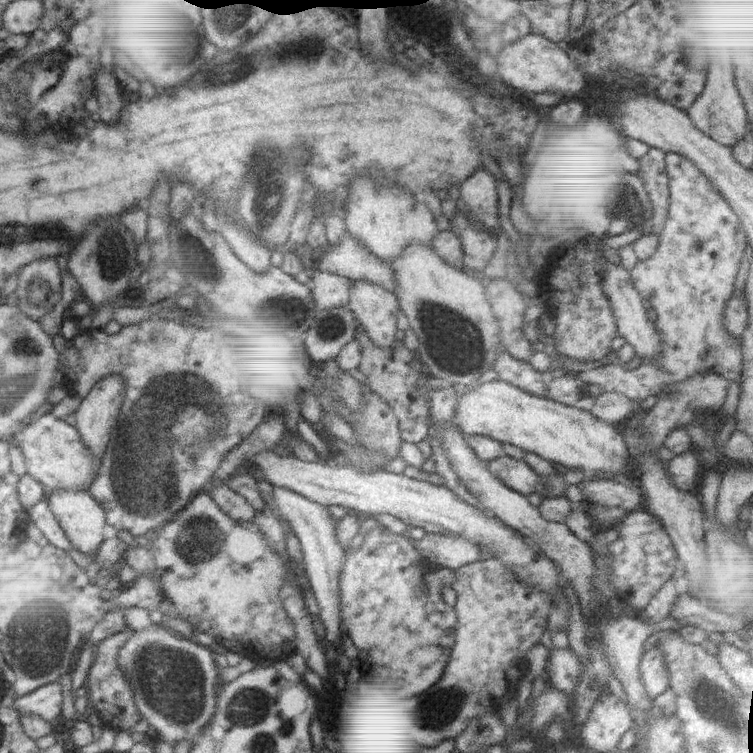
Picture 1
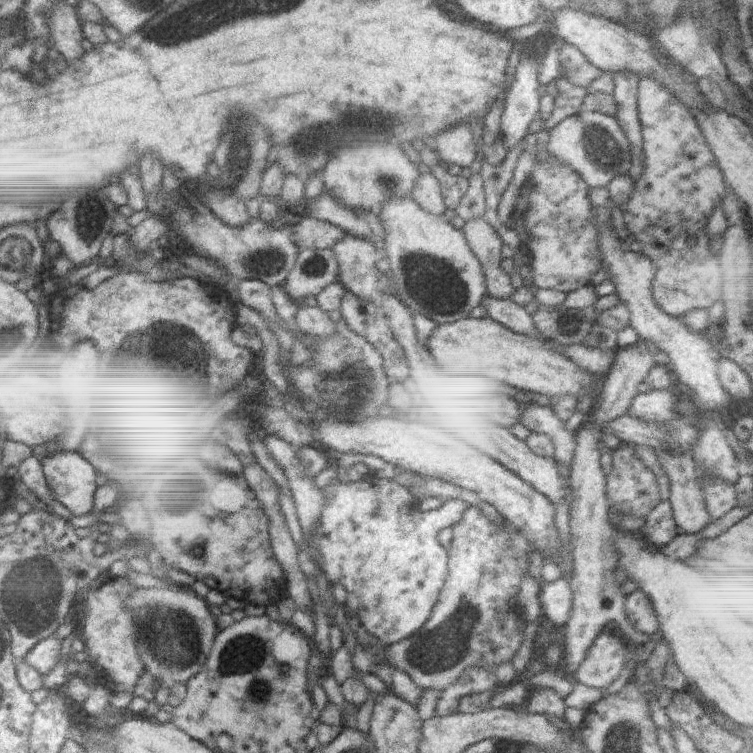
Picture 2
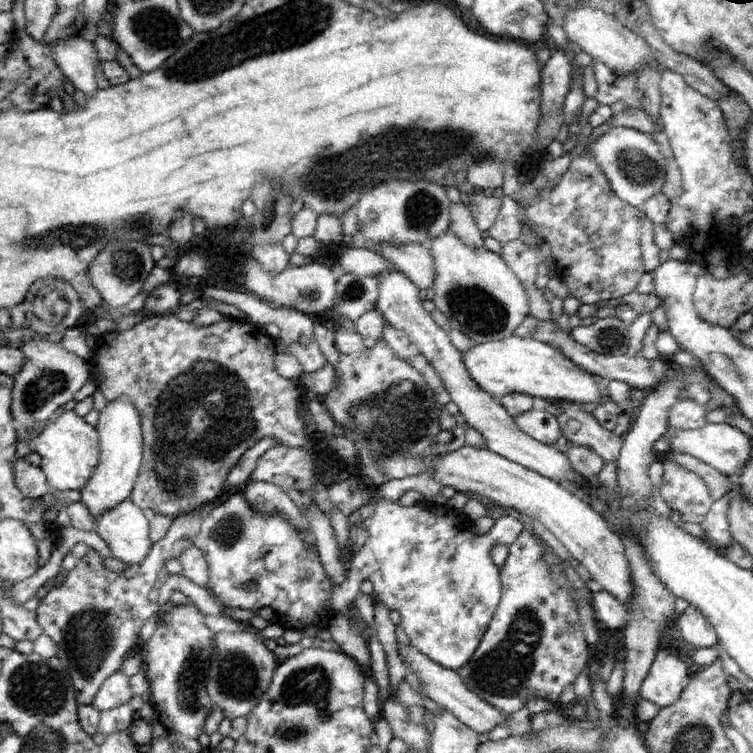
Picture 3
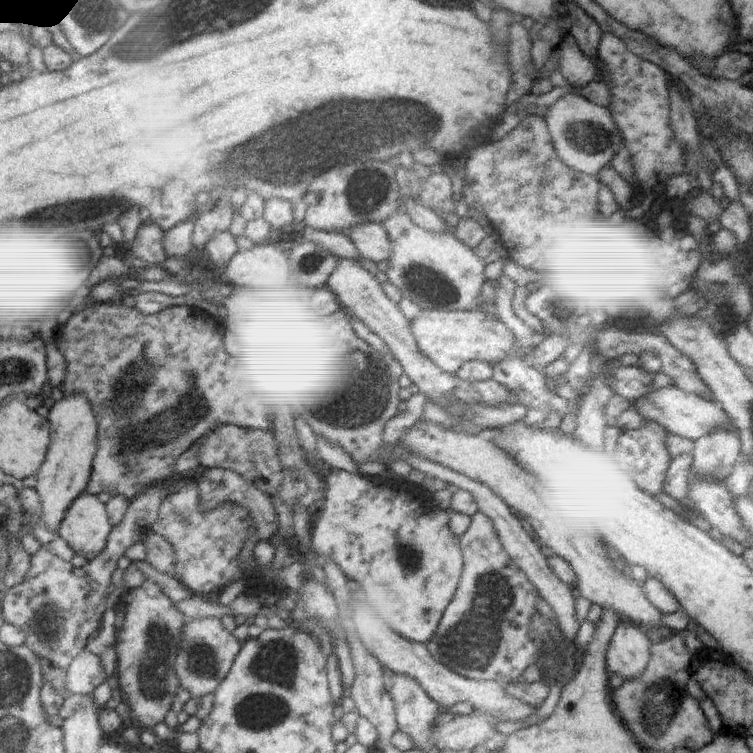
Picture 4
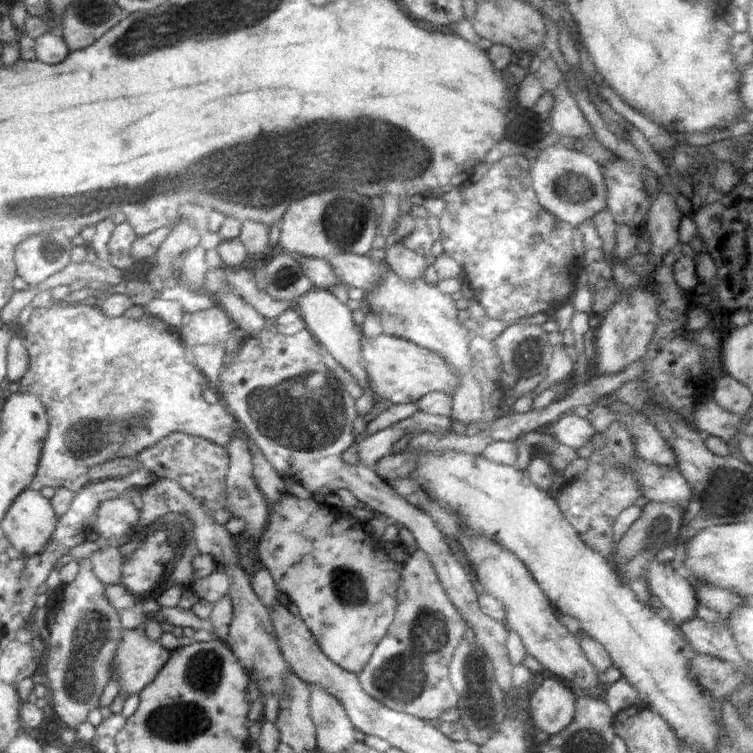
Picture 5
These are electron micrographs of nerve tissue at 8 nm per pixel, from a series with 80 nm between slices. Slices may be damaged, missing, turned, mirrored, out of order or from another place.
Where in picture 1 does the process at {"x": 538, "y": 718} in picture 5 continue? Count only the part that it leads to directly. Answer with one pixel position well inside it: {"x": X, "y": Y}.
{"x": 609, "y": 721}

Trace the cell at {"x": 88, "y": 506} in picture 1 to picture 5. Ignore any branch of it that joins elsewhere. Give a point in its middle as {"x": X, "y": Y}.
{"x": 29, "y": 525}

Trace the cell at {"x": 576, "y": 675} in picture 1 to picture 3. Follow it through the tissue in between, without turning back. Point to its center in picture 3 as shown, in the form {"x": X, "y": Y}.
{"x": 610, "y": 613}

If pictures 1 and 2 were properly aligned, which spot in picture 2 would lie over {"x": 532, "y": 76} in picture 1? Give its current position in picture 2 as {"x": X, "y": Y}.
{"x": 501, "y": 12}

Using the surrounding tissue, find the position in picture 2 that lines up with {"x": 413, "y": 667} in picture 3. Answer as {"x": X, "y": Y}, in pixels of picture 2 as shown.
{"x": 351, "y": 641}

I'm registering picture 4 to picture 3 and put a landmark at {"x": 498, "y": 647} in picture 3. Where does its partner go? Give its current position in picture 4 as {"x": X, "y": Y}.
{"x": 463, "y": 618}

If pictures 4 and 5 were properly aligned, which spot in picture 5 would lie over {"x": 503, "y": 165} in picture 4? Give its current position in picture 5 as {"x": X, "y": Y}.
{"x": 483, "y": 205}

